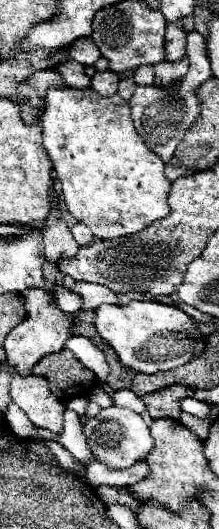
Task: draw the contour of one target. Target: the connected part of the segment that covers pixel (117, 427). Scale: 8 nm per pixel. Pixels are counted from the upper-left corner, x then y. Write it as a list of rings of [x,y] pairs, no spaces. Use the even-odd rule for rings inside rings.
[[[119,406],[103,408],[95,418],[87,418],[83,422],[83,434],[89,442],[95,460],[111,470],[131,468],[135,462],[145,460],[145,456],[151,452],[155,444],[155,440],[149,434],[149,426],[143,422],[143,418],[137,412]]]

